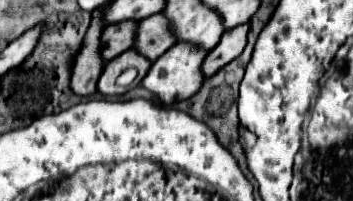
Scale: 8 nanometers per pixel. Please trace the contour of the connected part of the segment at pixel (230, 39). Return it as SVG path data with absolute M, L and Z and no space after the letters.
M240 25L240 27L226 31L222 35L220 43L212 51L208 51L208 55L202 63L202 75L212 77L224 65L228 65L232 59L236 59L246 47L246 33L248 33L248 25Z

